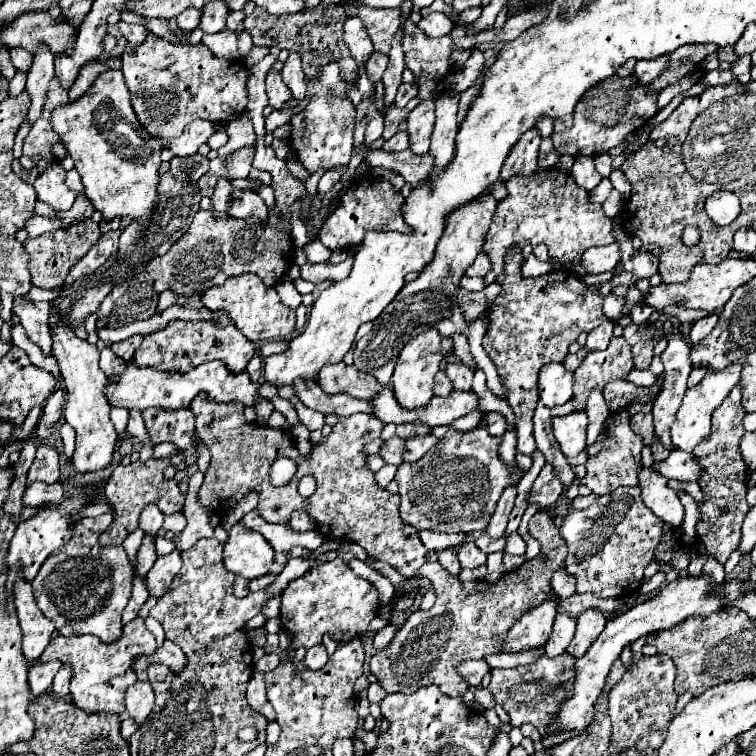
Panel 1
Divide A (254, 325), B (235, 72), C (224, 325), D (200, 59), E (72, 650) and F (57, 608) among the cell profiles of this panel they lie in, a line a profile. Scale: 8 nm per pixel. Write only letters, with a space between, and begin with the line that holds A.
A
B D
C
E
F

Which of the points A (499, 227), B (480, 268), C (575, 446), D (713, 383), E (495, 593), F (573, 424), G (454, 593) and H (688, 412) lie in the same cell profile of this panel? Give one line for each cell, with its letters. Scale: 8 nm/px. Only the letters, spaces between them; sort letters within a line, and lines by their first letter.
A
B
C F
D H
E G

